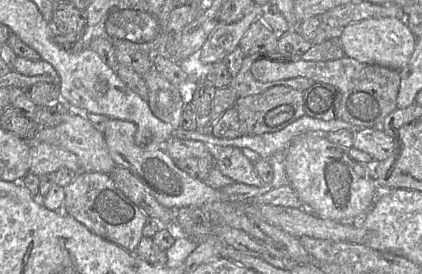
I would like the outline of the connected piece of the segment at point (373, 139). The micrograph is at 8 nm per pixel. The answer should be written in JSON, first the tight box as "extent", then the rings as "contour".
{"extent":[353,127,395,161],"contour":[[[372,127],[353,133],[353,147],[366,152],[373,160],[383,161],[393,154],[395,142],[382,128]]]}

